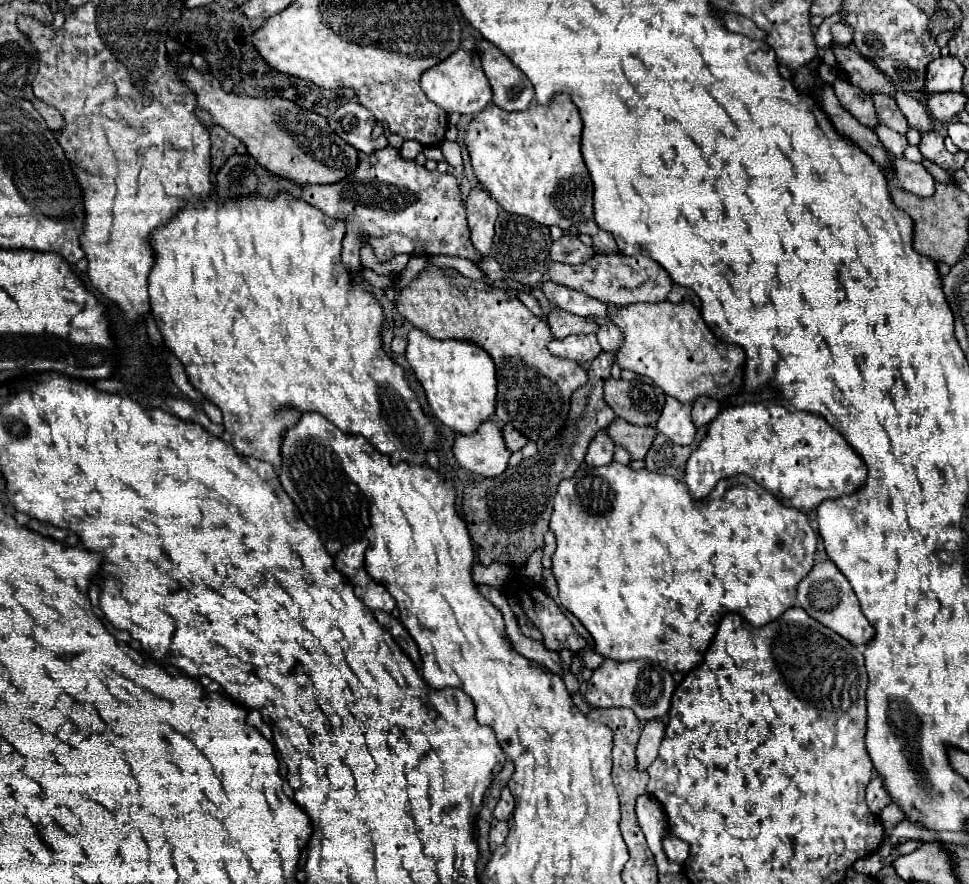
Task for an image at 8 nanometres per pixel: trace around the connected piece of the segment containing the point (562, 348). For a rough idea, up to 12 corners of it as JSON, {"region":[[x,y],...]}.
{"region":[[596,335],[552,339],[548,351],[586,367],[602,349]]}

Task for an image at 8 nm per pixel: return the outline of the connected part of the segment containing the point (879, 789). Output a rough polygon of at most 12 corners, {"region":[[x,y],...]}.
{"region":[[880,775],[866,787],[866,803],[874,815],[890,803]]}

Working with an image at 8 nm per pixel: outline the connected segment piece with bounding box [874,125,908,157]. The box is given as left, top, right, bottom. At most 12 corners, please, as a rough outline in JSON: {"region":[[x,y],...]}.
{"region":[[876,127],[882,145],[902,157],[908,141],[904,135],[884,127]]}

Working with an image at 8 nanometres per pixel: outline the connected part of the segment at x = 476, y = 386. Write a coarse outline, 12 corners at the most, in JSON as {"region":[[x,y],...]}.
{"region":[[408,333],[432,413],[468,435],[494,413],[496,367],[468,341]]}

